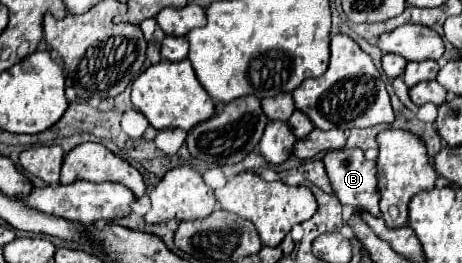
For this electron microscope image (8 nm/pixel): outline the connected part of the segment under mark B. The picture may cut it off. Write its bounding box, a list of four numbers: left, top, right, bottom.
[324,148,380,216]

